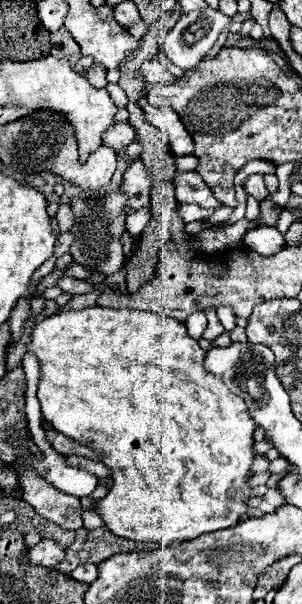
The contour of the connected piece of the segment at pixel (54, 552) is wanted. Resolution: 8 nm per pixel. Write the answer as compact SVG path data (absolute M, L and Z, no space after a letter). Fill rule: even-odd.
M43 538L37 546L29 548L29 554L25 556L25 562L53 568L53 566L57 566L63 558L65 558L65 548L63 548L61 544L57 544L55 540Z

